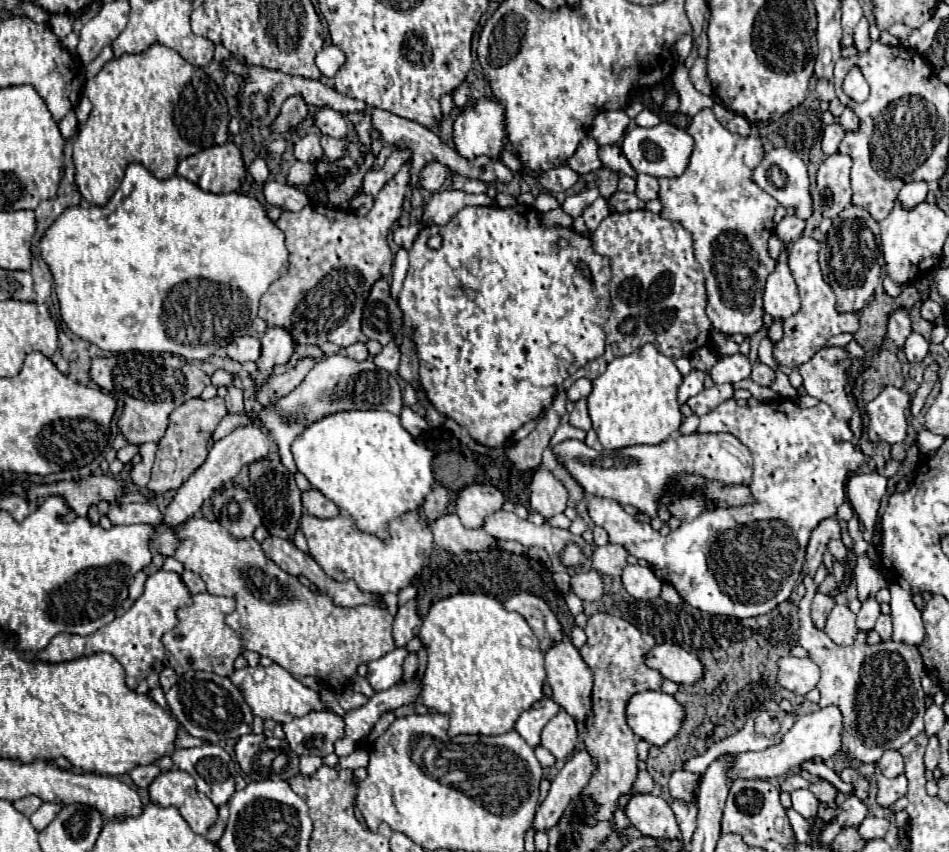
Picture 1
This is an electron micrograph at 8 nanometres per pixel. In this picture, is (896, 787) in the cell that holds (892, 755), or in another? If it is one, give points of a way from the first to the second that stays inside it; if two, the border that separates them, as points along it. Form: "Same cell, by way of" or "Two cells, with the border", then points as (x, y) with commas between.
Two cells, with the border (877, 763), (877, 766), (881, 768), (881, 772), (883, 772), (883, 776), (885, 776), (885, 778), (897, 778), (897, 776), (904, 774)

